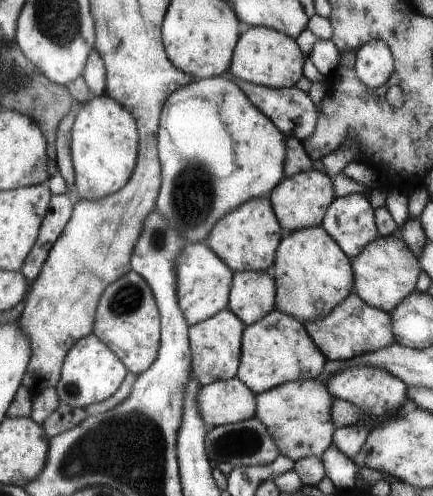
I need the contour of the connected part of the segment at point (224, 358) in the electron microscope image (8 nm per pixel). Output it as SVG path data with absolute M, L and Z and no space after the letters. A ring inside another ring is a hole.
M223 309L206 321L188 327L188 341L192 354L192 371L198 382L207 386L218 380L229 380L236 377L242 351L242 332L245 330L241 319L229 309Z

